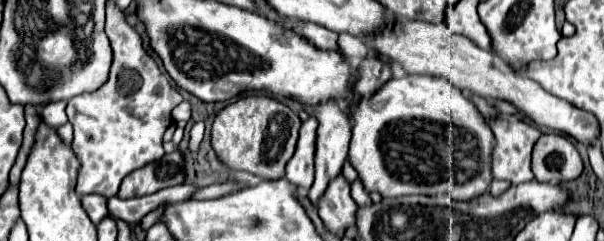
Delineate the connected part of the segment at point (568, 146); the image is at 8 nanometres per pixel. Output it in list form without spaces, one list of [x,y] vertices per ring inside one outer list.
[[[542,134],[532,152],[532,172],[538,182],[560,184],[582,174],[582,160],[568,138]]]

